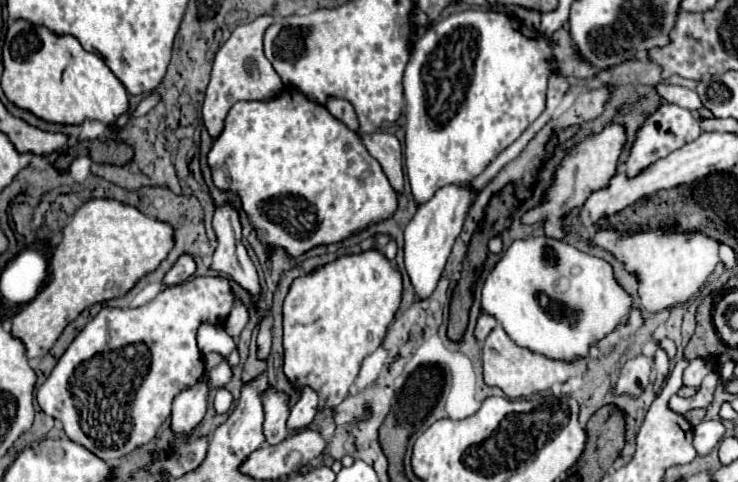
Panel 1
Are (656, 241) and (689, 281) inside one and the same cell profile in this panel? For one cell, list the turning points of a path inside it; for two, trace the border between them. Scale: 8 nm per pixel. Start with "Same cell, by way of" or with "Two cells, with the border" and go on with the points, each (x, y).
Same cell, by way of (669, 265)

